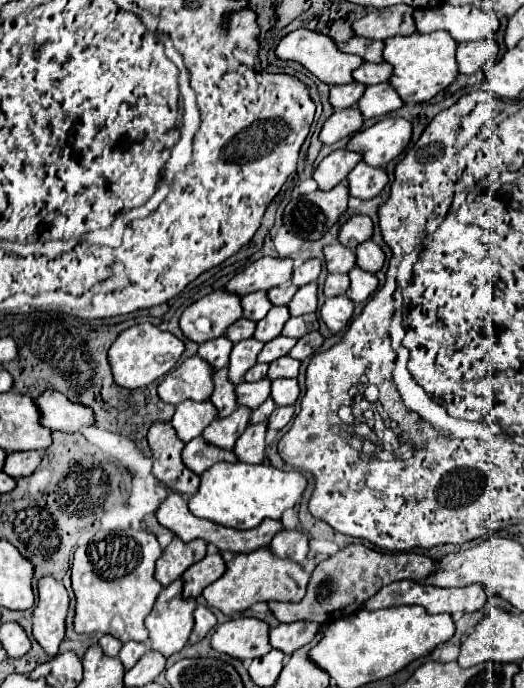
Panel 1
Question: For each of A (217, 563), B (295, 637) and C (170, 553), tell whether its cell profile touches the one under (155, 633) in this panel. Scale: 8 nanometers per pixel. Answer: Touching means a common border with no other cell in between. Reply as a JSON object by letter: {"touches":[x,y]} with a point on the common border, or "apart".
{"A":{"touches":[181,591]},"B":"apart","C":{"touches":[172,582]}}

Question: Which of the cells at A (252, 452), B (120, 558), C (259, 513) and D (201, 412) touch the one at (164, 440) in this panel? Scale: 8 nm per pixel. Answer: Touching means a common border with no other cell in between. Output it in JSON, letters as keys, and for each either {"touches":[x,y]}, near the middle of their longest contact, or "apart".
{"A":"apart","B":"apart","C":{"touches":[198,487]},"D":{"touches":[176,433]}}

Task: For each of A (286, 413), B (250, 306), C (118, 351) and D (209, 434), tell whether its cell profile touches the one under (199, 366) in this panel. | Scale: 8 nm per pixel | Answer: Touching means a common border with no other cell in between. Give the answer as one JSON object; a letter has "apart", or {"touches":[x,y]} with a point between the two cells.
{"A":"apart","B":"apart","C":{"touches":[170,370]},"D":"apart"}

